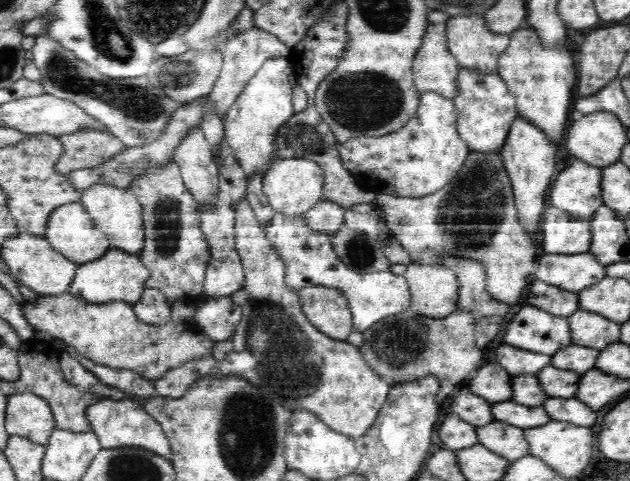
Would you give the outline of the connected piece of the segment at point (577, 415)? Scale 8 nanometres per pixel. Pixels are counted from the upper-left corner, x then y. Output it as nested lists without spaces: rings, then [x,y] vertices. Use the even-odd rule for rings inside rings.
[[[552,397],[540,406],[550,414],[552,420],[568,420],[568,423],[592,426],[596,423],[594,408],[582,404],[582,401],[574,398]]]

